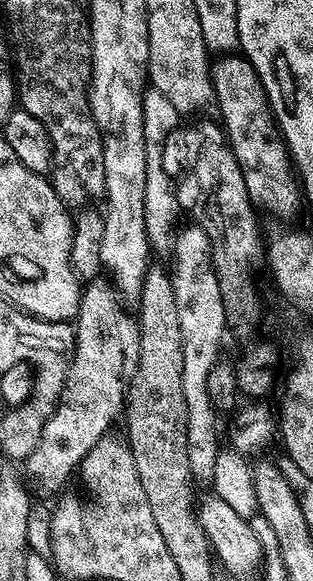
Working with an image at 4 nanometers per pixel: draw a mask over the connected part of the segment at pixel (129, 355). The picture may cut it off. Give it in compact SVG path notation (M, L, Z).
M89 282L83 288L74 320L76 345L64 391L45 424L37 447L26 460L29 473L52 491L67 481L97 443L109 434L108 426L121 418L128 385L138 365L140 335L137 320L124 313L113 288L102 282Z

